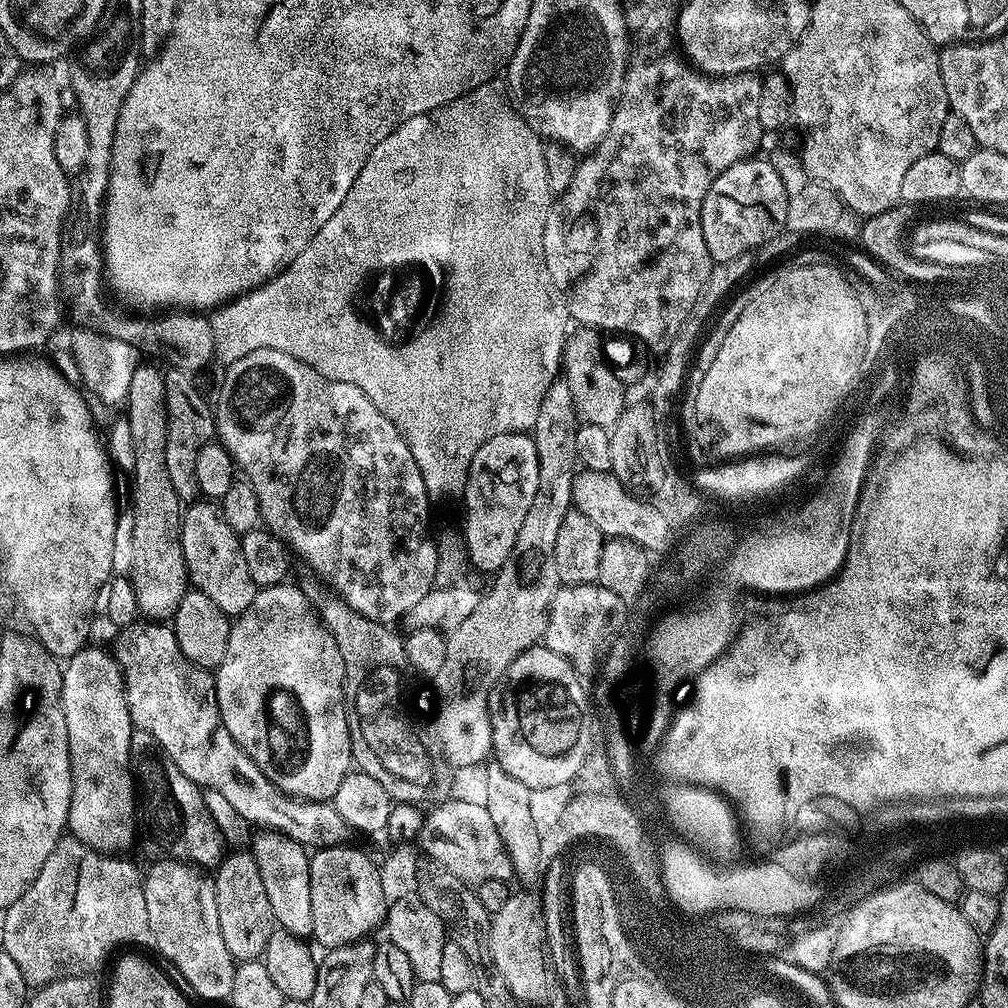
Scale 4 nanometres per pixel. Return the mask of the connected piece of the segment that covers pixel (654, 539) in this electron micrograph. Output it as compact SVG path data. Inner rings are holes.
M577 471L572 490L572 508L586 514L586 518L590 518L594 526L598 526L598 530L604 537L630 538L643 549L647 544L660 545L670 529L669 517L663 512L664 517L654 505L638 499L640 498L625 488L621 480L611 472Z

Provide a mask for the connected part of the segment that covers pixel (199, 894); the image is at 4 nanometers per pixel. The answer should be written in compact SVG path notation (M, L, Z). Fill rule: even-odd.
M160 858L153 864L156 865L142 876L147 935L152 936L153 946L180 971L181 978L202 999L227 1001L232 994L237 961L226 950L222 926L218 926L218 898L214 898L213 877L183 860Z

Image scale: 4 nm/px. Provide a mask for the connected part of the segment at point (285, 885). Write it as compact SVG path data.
M260 830L250 851L260 868L262 887L270 898L272 919L283 931L301 938L311 937L314 914L310 914L310 856L303 844L294 842L282 832Z

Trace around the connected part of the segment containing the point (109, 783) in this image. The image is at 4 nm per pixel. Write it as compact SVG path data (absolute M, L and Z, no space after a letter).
M85 646L74 655L67 657L66 663L63 665L62 671L64 681L62 682L62 690L60 691L60 705L64 711L66 718L66 726L68 727L68 753L70 754L70 762L72 763L72 801L70 802L70 810L68 811L67 831L71 833L76 840L84 845L85 848L99 854L120 854L123 848L128 848L134 844L134 817L138 812L138 804L134 799L134 772L130 767L130 753L132 751L132 734L134 725L130 714L128 713L128 693L124 691L124 676L120 671L119 664L111 655L108 656L100 648L92 648L93 646Z

